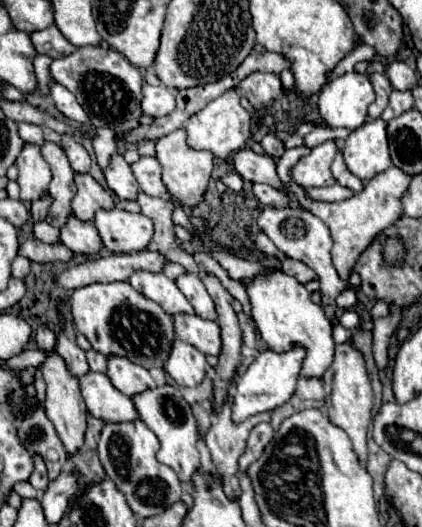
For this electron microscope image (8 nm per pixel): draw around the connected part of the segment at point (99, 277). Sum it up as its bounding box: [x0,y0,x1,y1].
[56,251,164,289]

